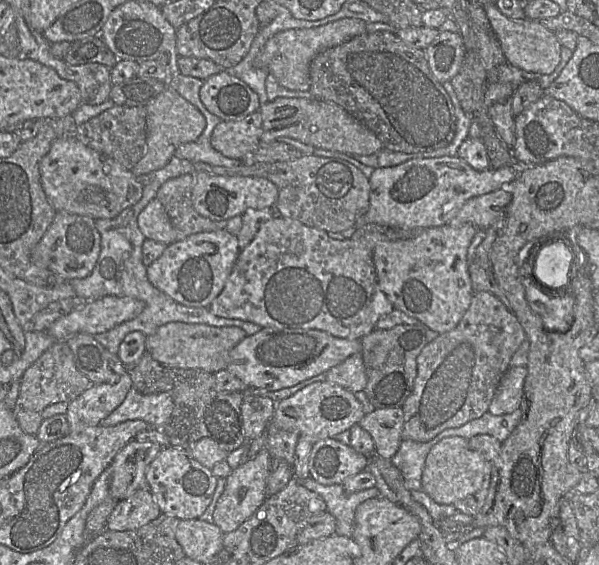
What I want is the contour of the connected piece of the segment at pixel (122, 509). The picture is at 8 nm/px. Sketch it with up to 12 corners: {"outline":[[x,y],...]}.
{"outline":[[147,487],[117,501],[111,531],[136,530],[161,511]]}

